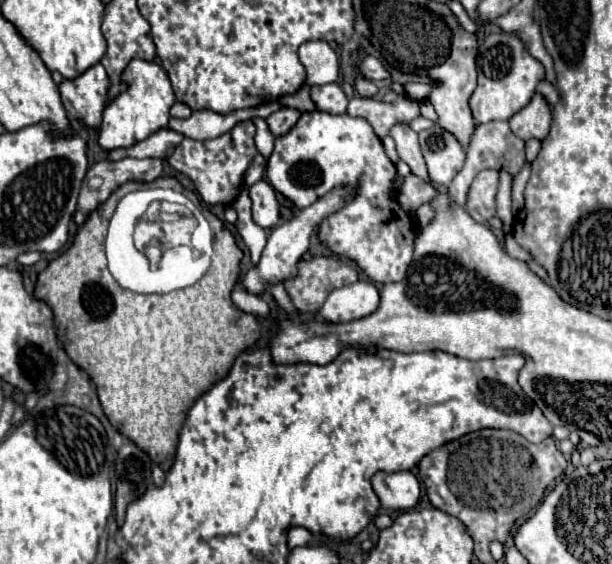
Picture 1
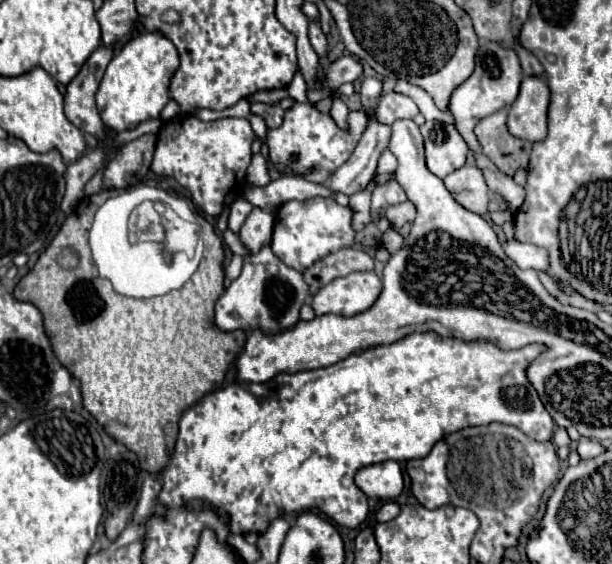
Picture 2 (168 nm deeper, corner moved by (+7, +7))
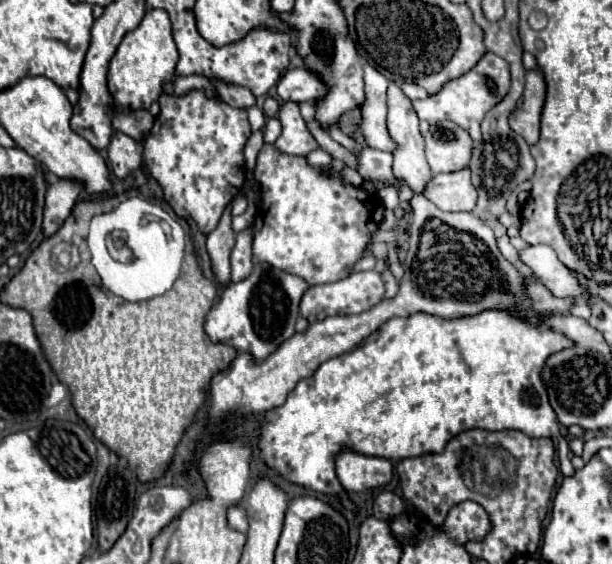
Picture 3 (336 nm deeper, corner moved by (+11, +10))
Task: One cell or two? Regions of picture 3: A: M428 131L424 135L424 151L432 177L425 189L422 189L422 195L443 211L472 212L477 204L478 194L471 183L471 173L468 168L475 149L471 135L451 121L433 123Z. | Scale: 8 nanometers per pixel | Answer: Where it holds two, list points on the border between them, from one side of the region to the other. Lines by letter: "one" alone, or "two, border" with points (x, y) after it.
A: two, border (467, 167), (449, 171), (432, 175)

